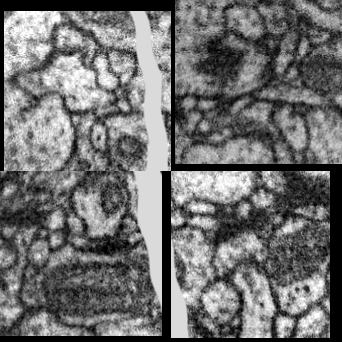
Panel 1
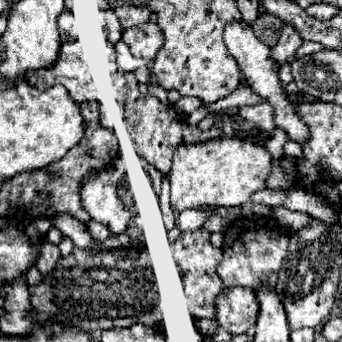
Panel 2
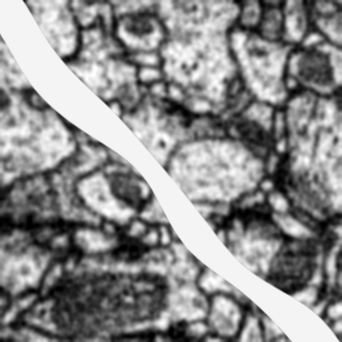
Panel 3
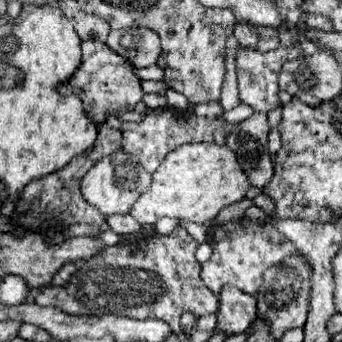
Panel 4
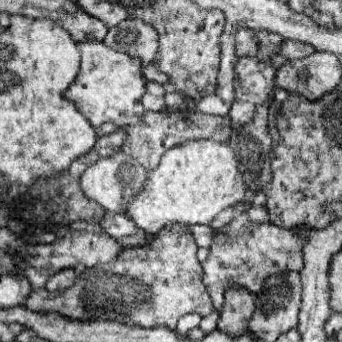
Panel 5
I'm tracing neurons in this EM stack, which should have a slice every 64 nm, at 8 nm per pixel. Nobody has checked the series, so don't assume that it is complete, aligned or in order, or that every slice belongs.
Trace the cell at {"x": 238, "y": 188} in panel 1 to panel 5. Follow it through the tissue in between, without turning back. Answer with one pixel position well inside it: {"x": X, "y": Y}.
{"x": 194, "y": 183}

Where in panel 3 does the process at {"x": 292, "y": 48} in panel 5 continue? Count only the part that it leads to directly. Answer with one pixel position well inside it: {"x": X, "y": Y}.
{"x": 264, "y": 65}

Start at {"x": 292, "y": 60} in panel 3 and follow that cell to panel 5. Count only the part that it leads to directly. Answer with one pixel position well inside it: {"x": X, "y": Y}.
{"x": 315, "y": 77}

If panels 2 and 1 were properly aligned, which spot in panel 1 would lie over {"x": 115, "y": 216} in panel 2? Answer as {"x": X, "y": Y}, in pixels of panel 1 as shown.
{"x": 98, "y": 213}

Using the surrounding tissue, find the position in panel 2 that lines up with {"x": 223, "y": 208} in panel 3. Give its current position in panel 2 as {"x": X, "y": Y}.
{"x": 214, "y": 214}

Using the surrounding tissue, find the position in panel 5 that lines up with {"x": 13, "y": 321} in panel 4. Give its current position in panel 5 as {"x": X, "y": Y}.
{"x": 8, "y": 323}

